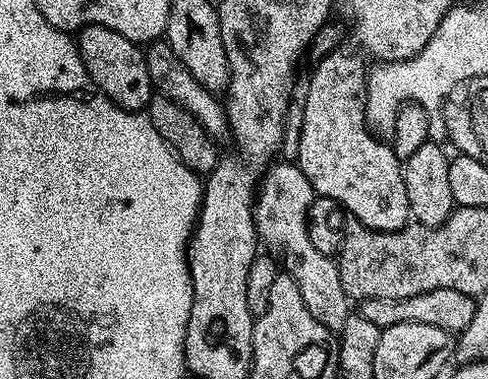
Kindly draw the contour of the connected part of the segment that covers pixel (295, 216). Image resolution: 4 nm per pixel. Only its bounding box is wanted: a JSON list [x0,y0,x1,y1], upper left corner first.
[253,161,351,333]

